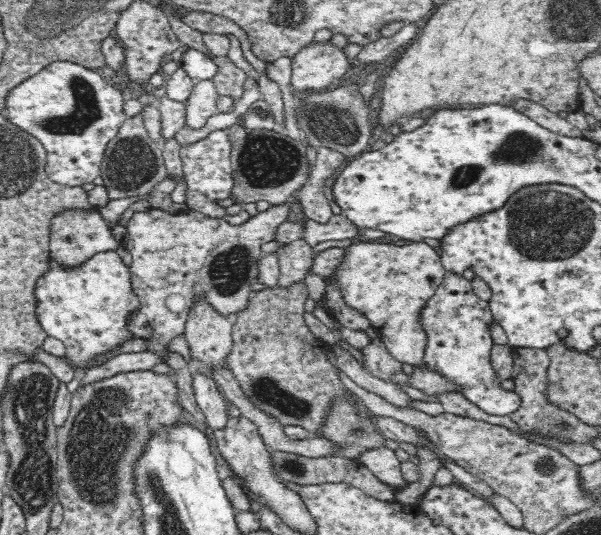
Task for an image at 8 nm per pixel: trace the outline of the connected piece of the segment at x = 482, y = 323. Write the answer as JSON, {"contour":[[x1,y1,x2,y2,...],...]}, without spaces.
{"contour":[[446,272,442,284,422,311,422,324,428,334,423,365,460,384,460,392,482,411,505,416,518,409,521,399,499,386,499,379,491,368,489,355,494,343,487,327,492,317,489,301,482,301,474,293,470,281,457,273]]}

